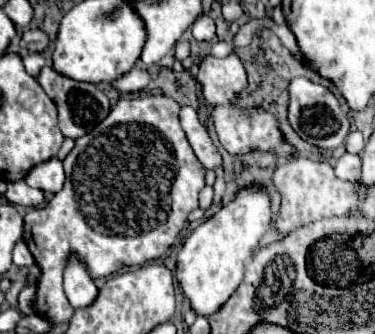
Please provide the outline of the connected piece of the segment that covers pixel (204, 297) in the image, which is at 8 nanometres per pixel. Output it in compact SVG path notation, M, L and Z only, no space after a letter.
M259 183L241 187L235 197L213 217L193 229L177 255L177 279L191 307L199 315L215 313L239 287L243 263L253 255L261 237L271 227L271 195Z

